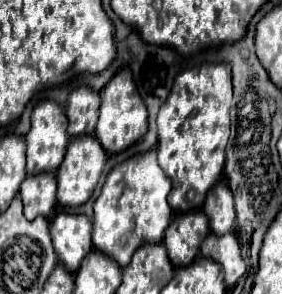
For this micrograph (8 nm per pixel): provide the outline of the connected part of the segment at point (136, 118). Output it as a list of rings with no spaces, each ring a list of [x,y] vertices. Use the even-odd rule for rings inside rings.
[[[122,68],[116,76],[112,76],[112,80],[100,90],[100,96],[102,96],[102,108],[100,108],[100,120],[96,126],[96,136],[98,136],[100,144],[110,154],[136,144],[148,130],[148,122],[146,122],[148,112],[136,90],[130,68]]]

